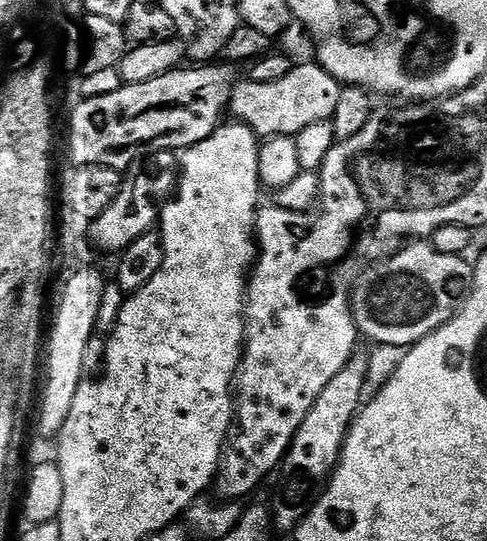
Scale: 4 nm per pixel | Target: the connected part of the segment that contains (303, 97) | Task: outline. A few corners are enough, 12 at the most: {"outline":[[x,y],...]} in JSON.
{"outline":[[316,62],[227,99],[258,138],[332,121],[343,85]]}

